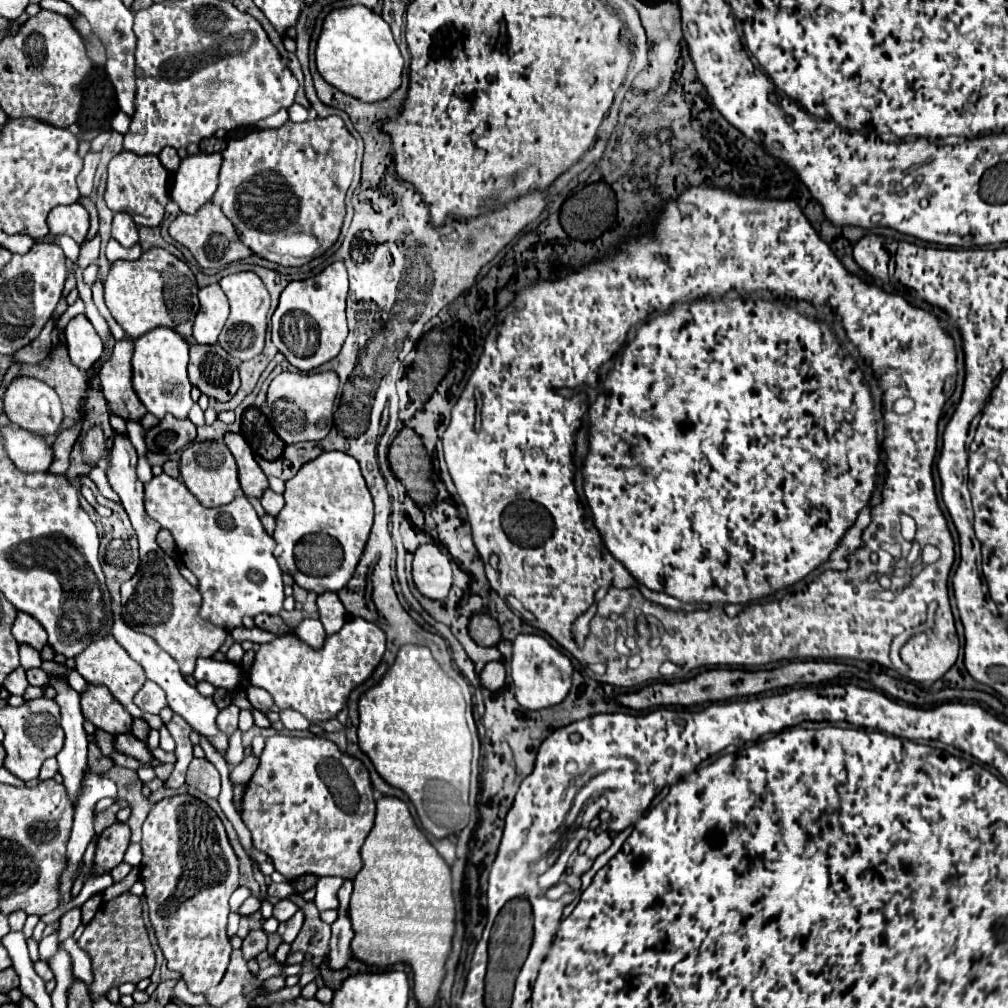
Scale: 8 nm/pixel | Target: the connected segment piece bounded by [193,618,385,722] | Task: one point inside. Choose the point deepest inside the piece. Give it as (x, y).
(316, 683)

